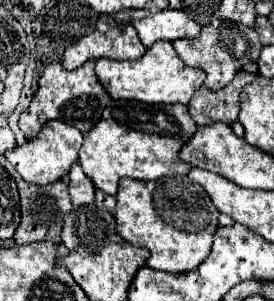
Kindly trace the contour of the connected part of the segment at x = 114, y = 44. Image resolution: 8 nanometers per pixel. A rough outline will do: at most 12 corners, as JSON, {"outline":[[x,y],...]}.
{"outline":[[133,25],[93,31],[69,45],[63,67],[89,59],[139,59],[145,45]]}

